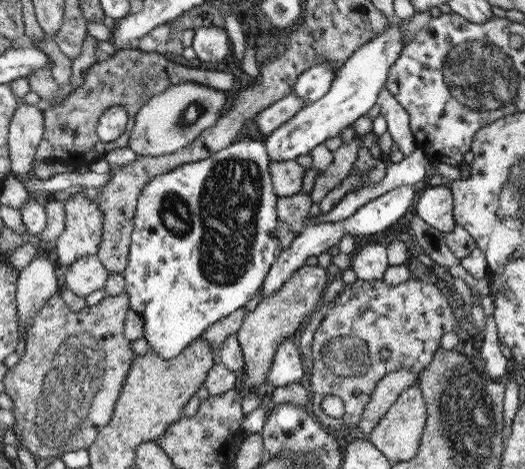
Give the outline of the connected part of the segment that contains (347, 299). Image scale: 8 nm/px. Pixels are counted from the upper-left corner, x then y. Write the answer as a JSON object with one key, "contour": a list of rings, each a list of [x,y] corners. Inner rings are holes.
{"contour":[[[348,278],[344,288],[336,294],[334,304],[322,316],[312,340],[314,368],[308,378],[308,392],[312,396],[314,420],[324,428],[342,424],[356,428],[374,386],[386,374],[396,374],[398,370],[408,370],[418,376],[432,364],[440,348],[440,338],[448,332],[456,334],[460,342],[468,338],[466,324],[460,332],[460,324],[438,286],[424,280],[406,280],[398,286],[390,286],[382,278],[374,282]],[[382,350],[390,352],[386,360],[380,356]],[[326,396],[336,396],[344,404],[340,418],[322,412],[320,404]]]}

